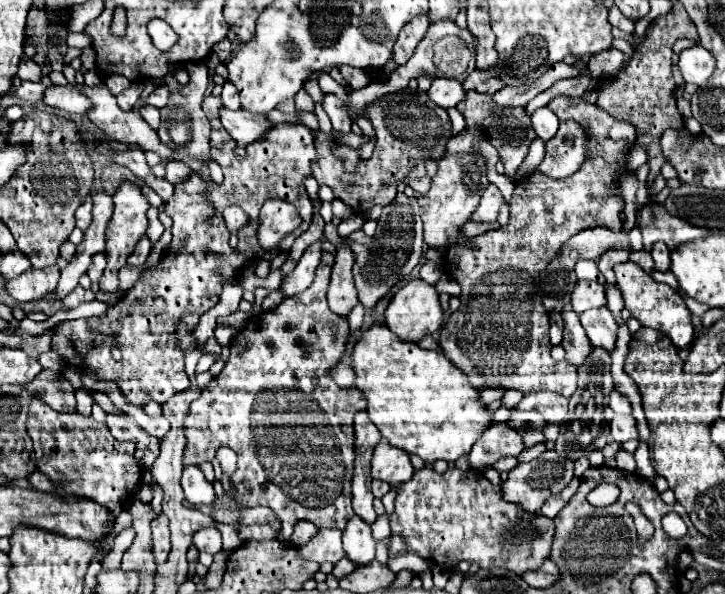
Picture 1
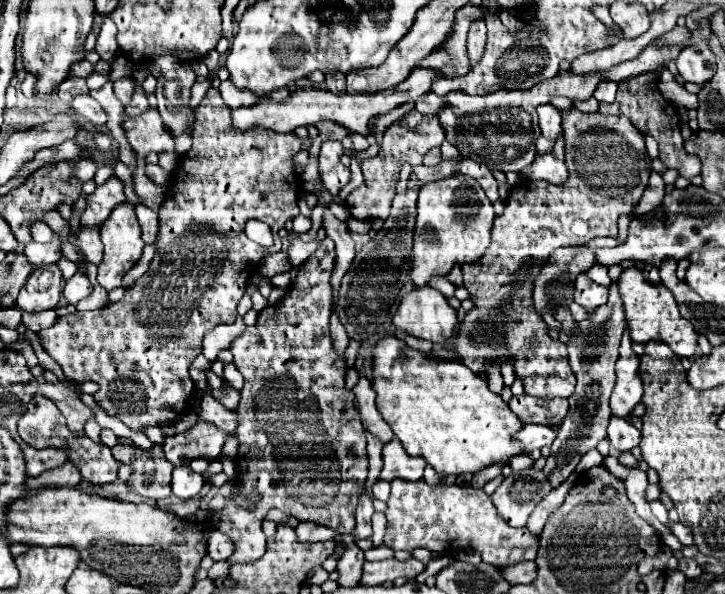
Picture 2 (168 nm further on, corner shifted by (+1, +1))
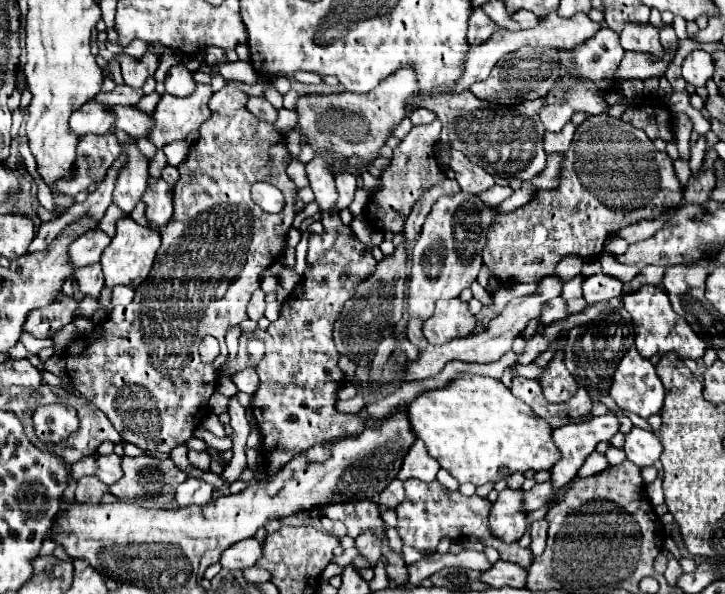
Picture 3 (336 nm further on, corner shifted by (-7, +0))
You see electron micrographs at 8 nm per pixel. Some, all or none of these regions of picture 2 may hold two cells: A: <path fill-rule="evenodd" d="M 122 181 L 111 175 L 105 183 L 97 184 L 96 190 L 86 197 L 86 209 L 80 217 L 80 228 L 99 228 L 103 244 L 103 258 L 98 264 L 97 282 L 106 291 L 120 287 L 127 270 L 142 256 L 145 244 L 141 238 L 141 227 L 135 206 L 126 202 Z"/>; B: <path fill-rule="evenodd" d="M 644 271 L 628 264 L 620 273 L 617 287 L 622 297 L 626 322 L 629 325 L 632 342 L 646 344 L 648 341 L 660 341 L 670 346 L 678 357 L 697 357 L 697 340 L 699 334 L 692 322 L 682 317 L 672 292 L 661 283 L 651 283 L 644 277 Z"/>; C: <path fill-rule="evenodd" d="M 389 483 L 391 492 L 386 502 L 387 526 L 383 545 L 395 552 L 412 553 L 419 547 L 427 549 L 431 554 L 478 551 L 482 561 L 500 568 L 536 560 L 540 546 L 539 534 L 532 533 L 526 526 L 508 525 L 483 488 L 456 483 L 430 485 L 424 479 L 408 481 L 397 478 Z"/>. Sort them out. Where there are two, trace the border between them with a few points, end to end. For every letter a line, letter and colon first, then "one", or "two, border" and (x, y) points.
A: two, border (125, 202), (118, 204), (109, 213), (101, 223), (100, 228)
B: one
C: one

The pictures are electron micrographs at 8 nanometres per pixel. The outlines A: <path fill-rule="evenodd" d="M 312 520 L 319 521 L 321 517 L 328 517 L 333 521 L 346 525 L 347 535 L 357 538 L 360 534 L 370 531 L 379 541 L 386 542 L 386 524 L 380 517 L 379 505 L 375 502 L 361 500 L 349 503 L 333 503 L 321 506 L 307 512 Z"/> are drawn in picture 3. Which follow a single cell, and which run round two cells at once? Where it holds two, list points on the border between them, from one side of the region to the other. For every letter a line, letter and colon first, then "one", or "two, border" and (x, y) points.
A: one

